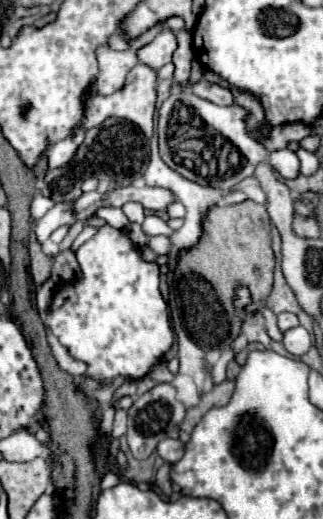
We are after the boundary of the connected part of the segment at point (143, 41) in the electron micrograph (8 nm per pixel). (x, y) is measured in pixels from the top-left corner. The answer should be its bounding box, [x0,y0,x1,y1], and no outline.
[97,30,157,94]

